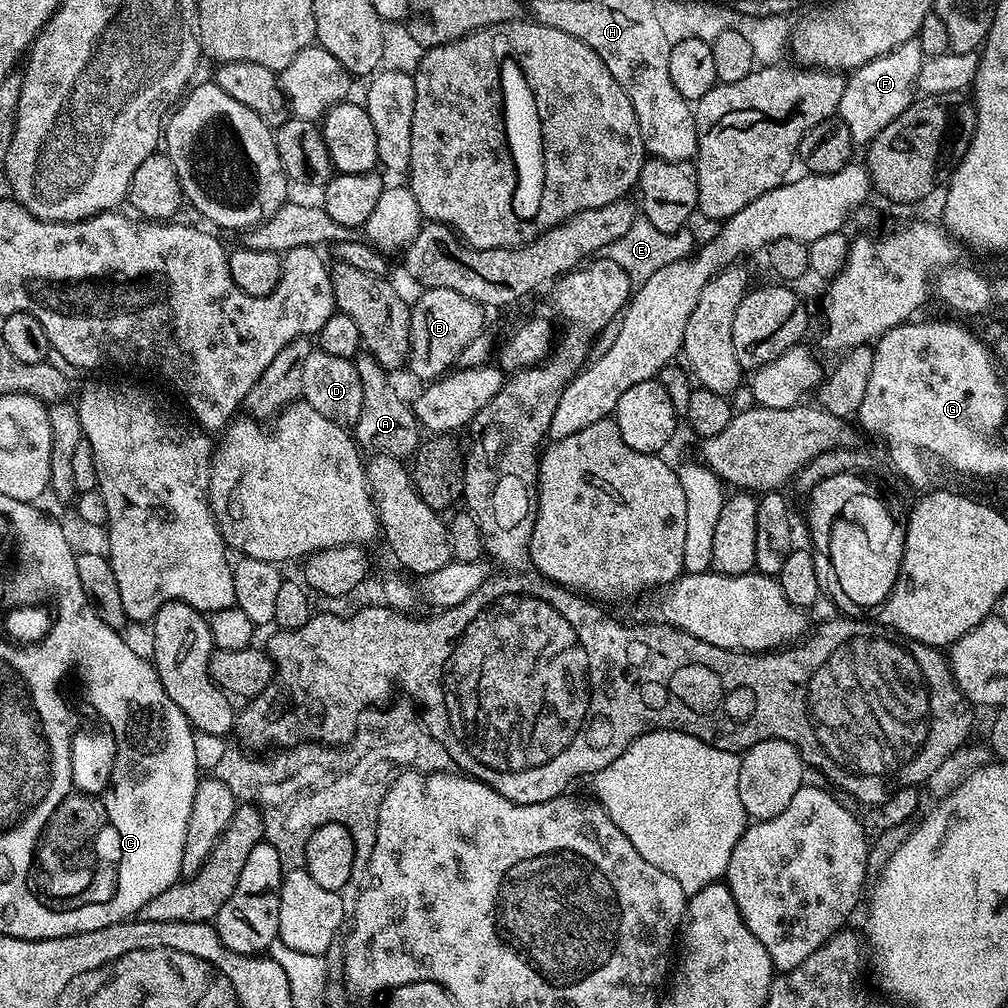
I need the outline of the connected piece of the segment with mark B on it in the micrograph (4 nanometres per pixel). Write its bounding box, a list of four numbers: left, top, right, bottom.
[407,288,485,382]

